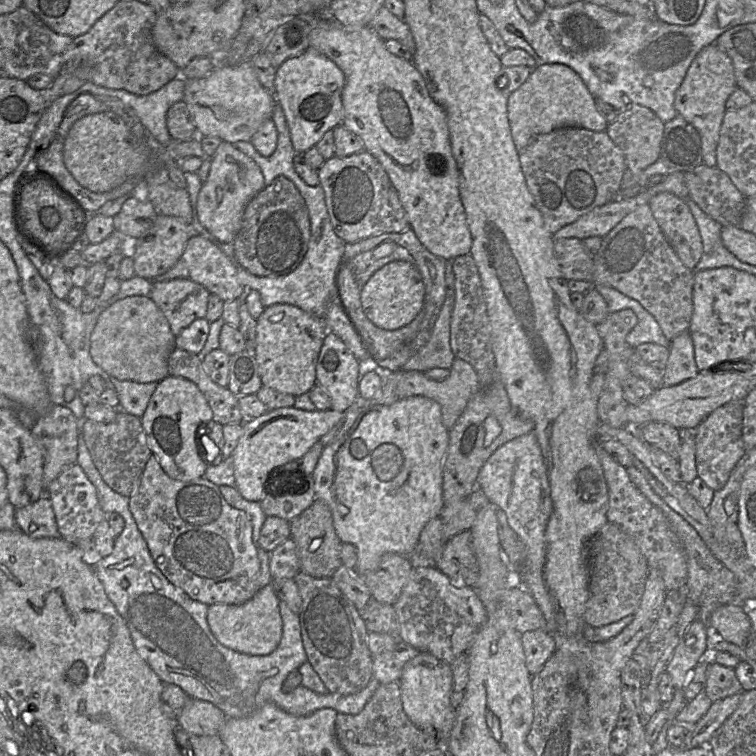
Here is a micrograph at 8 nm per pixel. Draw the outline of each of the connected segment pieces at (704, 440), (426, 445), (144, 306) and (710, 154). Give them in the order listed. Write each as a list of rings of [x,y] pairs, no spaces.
[[[744,400],[730,401],[711,412],[694,430],[697,474],[714,491],[725,486],[735,465],[746,452],[742,440],[743,409]]]
[[[411,396],[399,398],[391,405],[366,405],[355,420],[352,427],[341,437],[325,446],[312,473],[314,481],[315,499],[324,501],[330,508],[333,517],[333,525],[337,536],[342,543],[352,544],[357,551],[356,572],[367,574],[375,571],[380,565],[381,558],[387,553],[396,553],[402,556],[410,556],[417,550],[421,531],[426,524],[440,517],[444,508],[443,501],[443,468],[448,453],[449,430],[444,426],[440,405],[424,396]]]
[[[129,296],[115,301],[99,315],[90,337],[90,355],[110,377],[159,383],[169,375],[168,359],[176,348],[175,340],[168,320],[149,296]]]
[[[715,43],[704,47],[696,55],[675,93],[674,107],[677,114],[698,131],[701,138],[702,161],[709,168],[717,166],[717,146],[726,102],[736,88],[733,63]]]

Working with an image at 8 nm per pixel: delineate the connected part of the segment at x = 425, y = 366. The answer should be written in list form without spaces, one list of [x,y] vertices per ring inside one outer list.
[[[452,260],[445,261],[446,296],[429,341],[402,367],[403,371],[426,372],[432,368],[451,368],[455,355],[450,345],[450,323],[455,303],[455,279]]]

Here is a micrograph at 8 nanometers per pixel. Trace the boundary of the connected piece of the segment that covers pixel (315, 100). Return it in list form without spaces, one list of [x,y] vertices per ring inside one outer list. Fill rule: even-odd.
[[[309,47],[302,54],[285,60],[276,70],[274,96],[281,106],[296,153],[315,147],[328,130],[342,124],[341,93],[345,76],[328,57]]]

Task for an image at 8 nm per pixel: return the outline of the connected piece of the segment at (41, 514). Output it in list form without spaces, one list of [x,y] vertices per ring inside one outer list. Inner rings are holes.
[[[43,495],[30,505],[15,508],[15,521],[17,528],[32,538],[60,537],[48,496]]]

